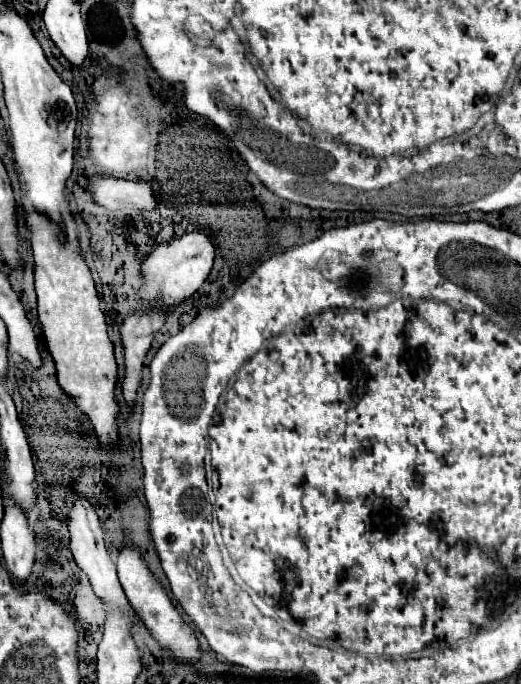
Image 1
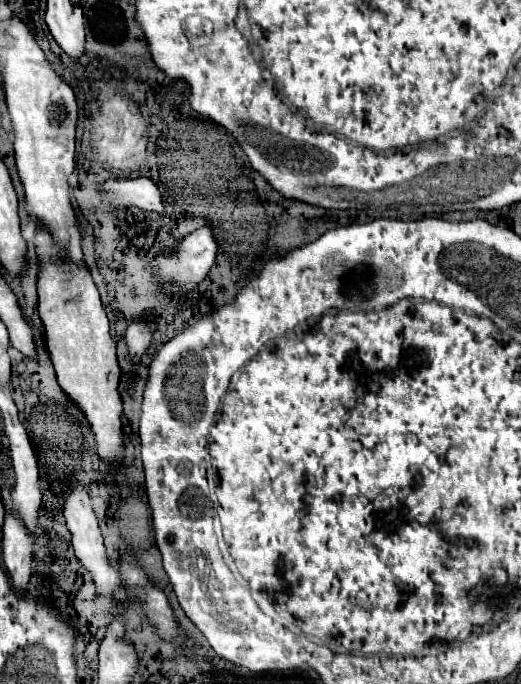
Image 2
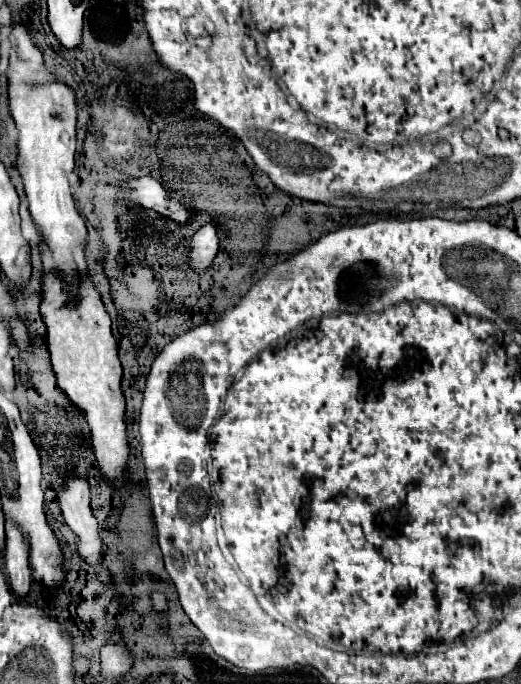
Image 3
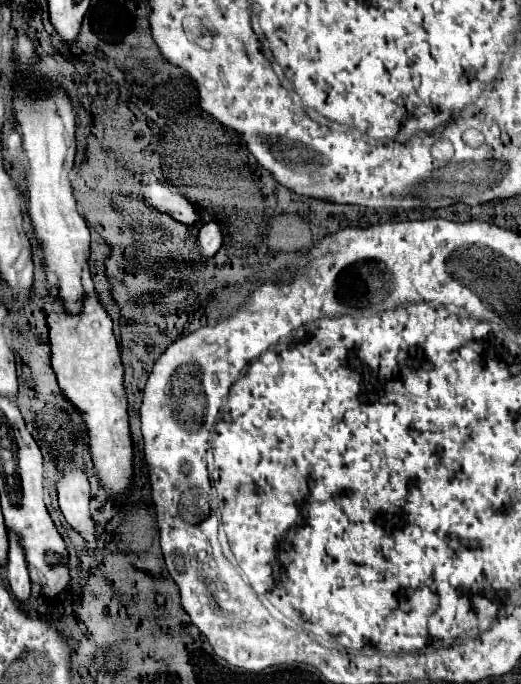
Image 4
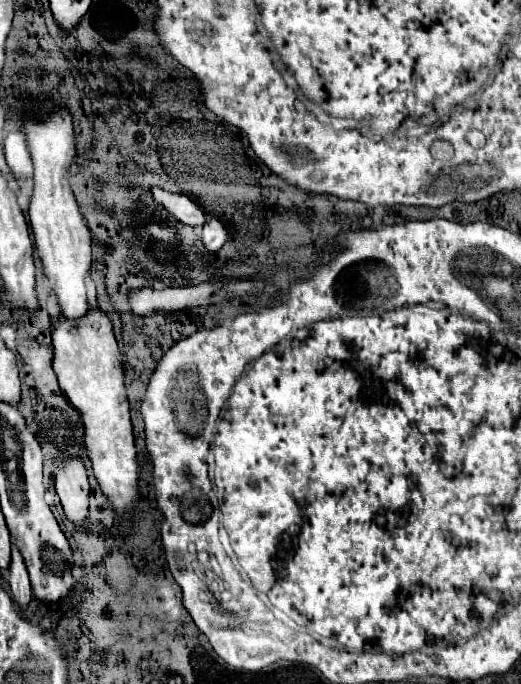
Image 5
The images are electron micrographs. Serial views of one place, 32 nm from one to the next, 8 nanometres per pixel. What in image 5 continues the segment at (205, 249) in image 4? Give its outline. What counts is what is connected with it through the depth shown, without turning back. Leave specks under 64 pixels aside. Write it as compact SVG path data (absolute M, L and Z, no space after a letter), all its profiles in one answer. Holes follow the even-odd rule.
M210 218L204 224L202 240L208 252L218 252L226 244L228 238L230 238L230 226L224 224L220 218Z

